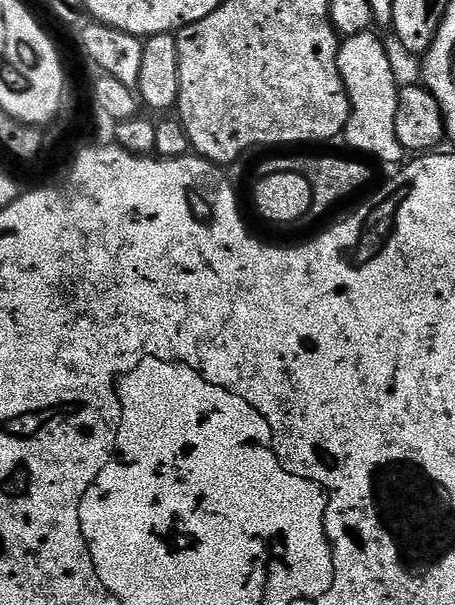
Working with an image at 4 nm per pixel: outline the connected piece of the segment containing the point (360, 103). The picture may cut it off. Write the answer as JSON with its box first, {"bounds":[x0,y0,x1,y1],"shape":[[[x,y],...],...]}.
{"bounds":[338,30,406,165],"shape":[[[375,30],[363,31],[347,36],[340,45],[338,73],[342,77],[350,101],[350,117],[343,129],[342,139],[352,146],[349,148],[353,152],[373,160],[381,159],[384,163],[400,165],[406,159],[406,152],[402,141],[398,141],[396,128],[400,87],[398,82],[396,83],[392,59],[388,56],[383,41],[376,34]]]}

